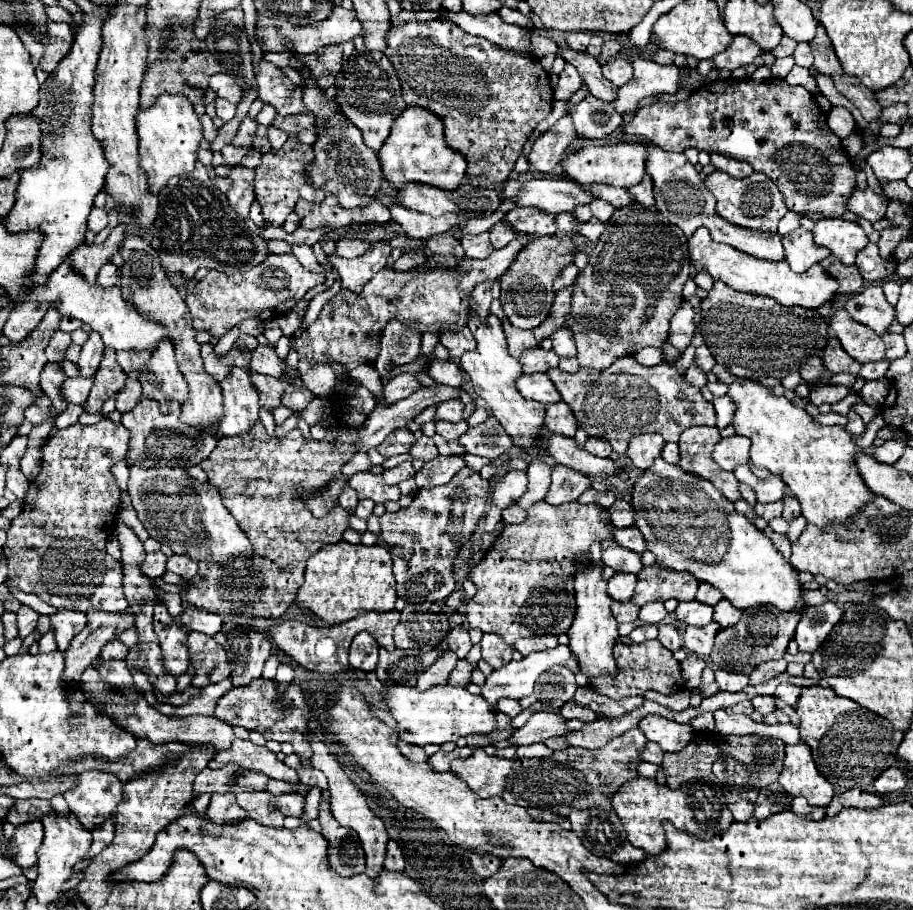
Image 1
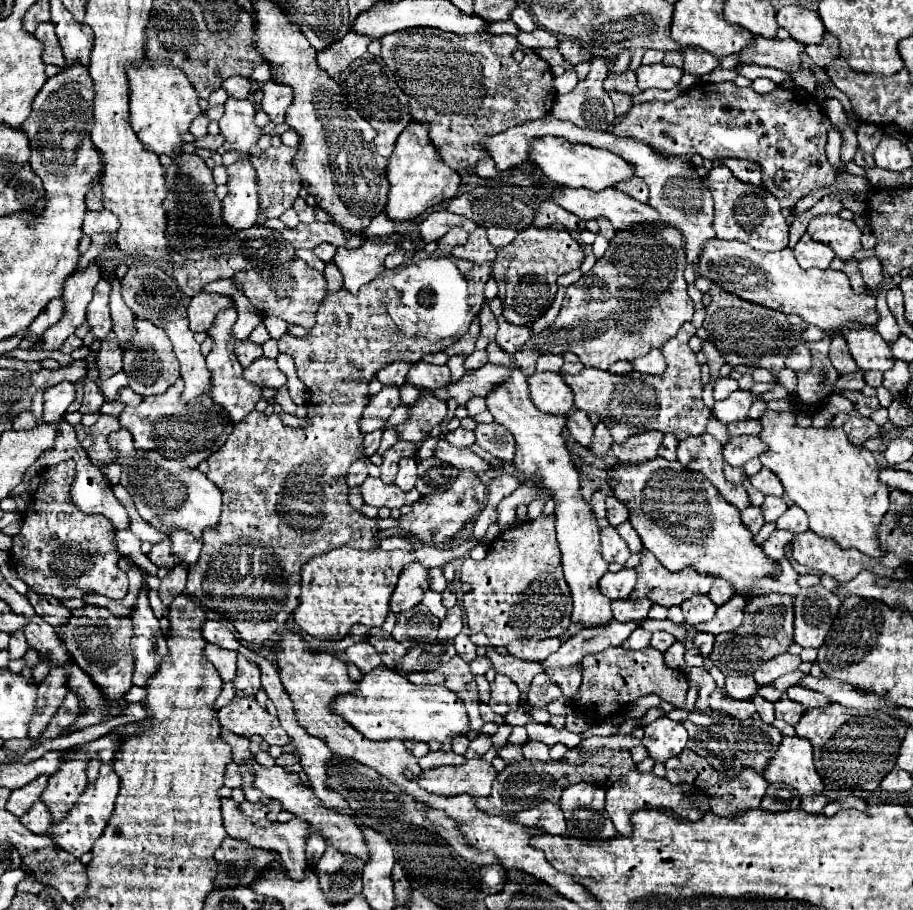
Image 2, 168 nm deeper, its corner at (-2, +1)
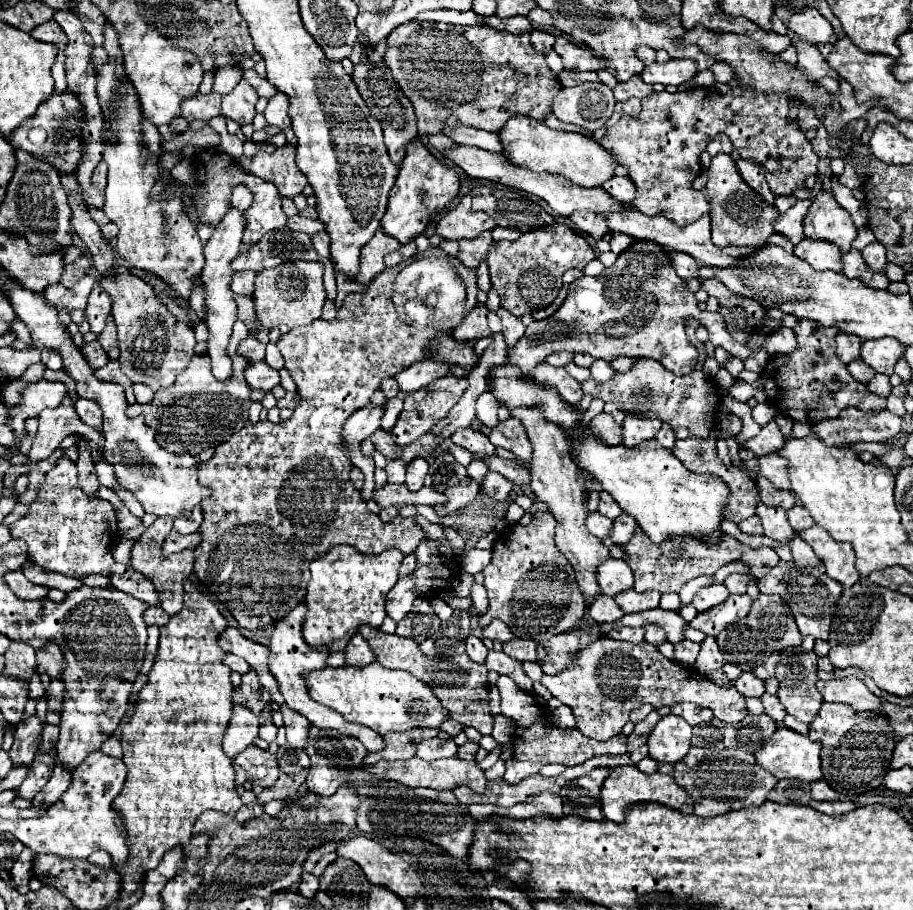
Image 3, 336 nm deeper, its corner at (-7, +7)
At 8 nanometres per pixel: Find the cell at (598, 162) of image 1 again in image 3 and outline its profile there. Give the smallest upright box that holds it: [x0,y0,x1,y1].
[499,117,619,187]

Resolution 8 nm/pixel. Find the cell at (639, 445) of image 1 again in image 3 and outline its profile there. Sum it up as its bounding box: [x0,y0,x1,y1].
[623,415,663,447]

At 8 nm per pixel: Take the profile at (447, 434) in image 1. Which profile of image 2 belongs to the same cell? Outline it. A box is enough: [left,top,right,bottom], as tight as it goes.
[446,427,476,447]

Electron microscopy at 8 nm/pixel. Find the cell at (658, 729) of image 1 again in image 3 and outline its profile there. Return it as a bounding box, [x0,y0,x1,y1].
[647,715,691,763]

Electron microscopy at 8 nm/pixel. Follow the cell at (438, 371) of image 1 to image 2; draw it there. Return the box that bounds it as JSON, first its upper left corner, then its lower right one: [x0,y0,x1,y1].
[406,361,450,389]

